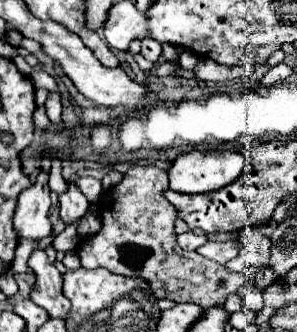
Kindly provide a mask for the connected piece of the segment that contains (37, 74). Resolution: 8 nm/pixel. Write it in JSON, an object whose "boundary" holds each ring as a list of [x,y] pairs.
{"boundary":[[[36,69],[36,71],[32,71],[32,75],[30,75],[30,81],[32,81],[32,85],[34,85],[34,87],[42,87],[42,89],[46,89],[46,91],[60,93],[60,89],[58,89],[58,85],[56,85],[54,77],[50,77],[50,75],[48,75],[46,71],[42,71],[42,69]]]}

